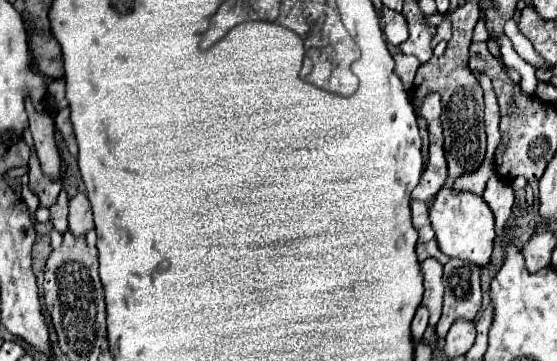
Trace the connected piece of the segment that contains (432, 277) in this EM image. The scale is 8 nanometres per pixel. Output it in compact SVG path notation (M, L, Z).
M427 258L425 262L421 262L421 274L425 286L421 306L429 310L429 330L433 330L441 316L441 306L443 306L443 280L441 280L443 266L435 258Z

